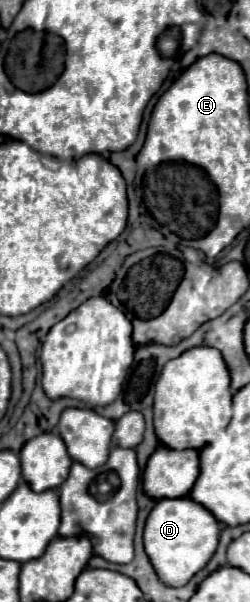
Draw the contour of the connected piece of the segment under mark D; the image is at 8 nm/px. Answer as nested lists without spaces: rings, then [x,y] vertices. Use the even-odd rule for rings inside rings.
[[[189,496],[163,498],[155,502],[145,524],[145,552],[167,586],[183,586],[211,560],[219,542],[219,532],[215,516]]]

